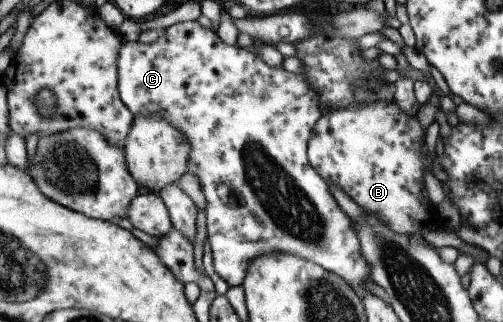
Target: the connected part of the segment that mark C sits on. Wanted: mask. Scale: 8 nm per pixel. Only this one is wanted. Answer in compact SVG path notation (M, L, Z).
M197 19L178 22L169 26L155 43L146 44L141 43L139 40L125 43L119 51L119 91L122 100L134 112L135 117L161 115L187 137L189 145L191 145L191 159L189 159L187 173L195 175L201 183L206 198L204 213L206 215L207 236L212 251L213 266L216 273L226 282L228 287L242 287L245 279L247 279L247 271L249 271L249 267L255 259L259 259L267 253L291 253L291 255L297 255L301 259L313 261L313 263L325 267L327 271L343 277L353 289L357 287L361 298L373 295L364 287L364 282L367 280L373 282L373 277L371 277L371 267L369 267L367 259L363 257L361 239L355 231L355 220L343 211L339 202L335 199L335 195L331 193L326 179L319 175L309 159L309 139L315 131L315 125L319 123L319 119L324 114L321 113L319 95L309 85L307 77L304 77L303 74L291 73L283 67L269 67L259 55L253 55L253 53L247 52L247 49L225 43L219 37L218 32L213 32L211 28L201 25Z

